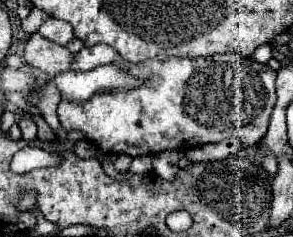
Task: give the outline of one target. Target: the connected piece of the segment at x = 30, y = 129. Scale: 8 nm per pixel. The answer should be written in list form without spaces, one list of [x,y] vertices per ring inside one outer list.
[[[24,113],[24,115],[20,117],[20,121],[18,121],[18,125],[20,125],[20,129],[22,129],[22,137],[24,137],[24,139],[28,139],[28,141],[32,141],[32,139],[36,137],[36,123],[34,123],[34,119],[32,119],[32,115],[28,115],[28,113]]]

